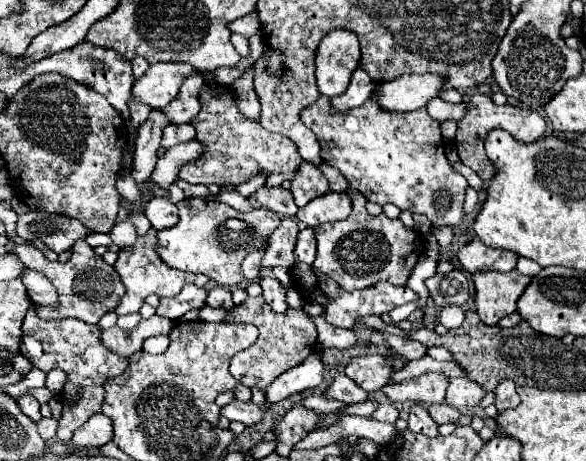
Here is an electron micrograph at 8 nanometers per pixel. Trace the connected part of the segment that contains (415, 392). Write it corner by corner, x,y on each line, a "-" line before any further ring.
423,373
421,377
403,381
399,385
387,383
385,387
381,387
381,391
395,403
433,405
445,401
447,385
449,379
443,373

